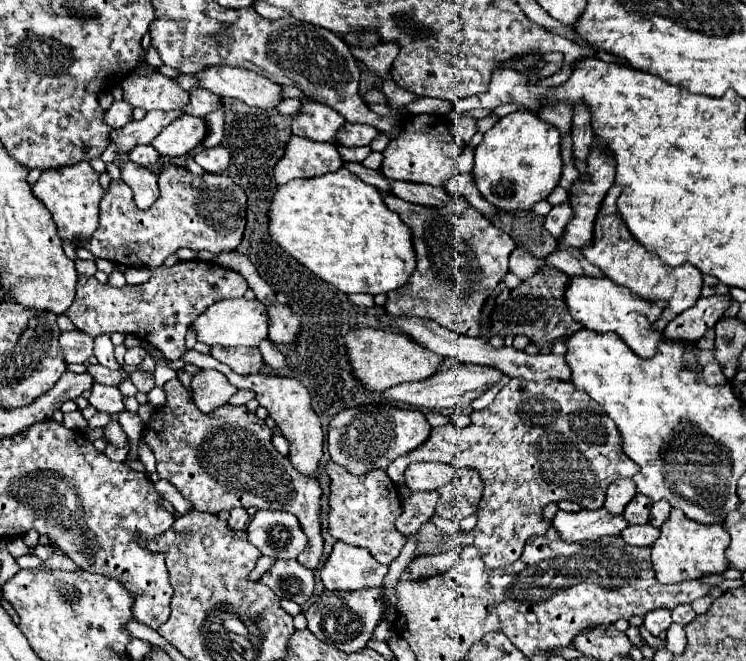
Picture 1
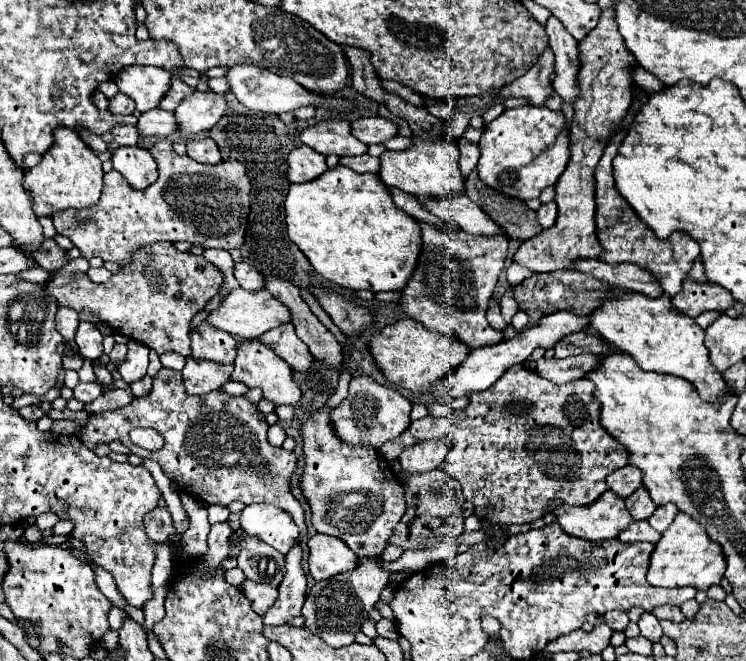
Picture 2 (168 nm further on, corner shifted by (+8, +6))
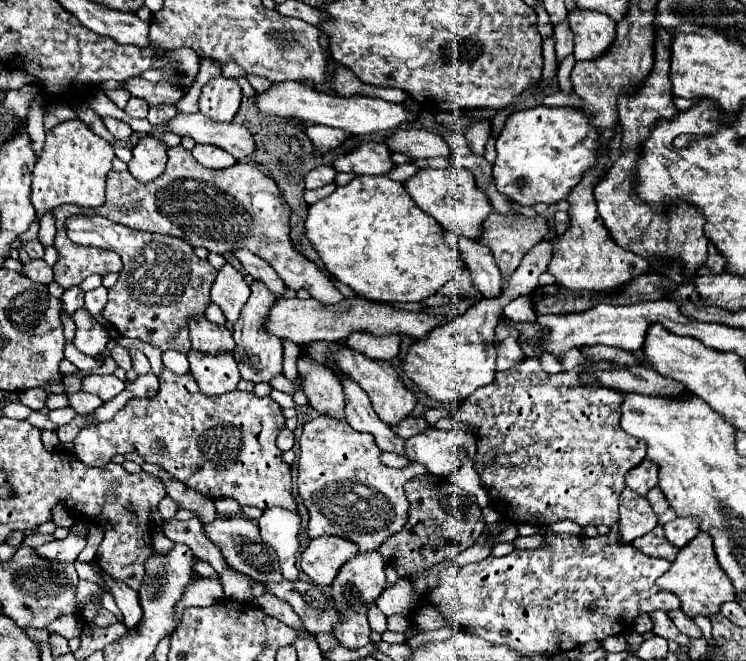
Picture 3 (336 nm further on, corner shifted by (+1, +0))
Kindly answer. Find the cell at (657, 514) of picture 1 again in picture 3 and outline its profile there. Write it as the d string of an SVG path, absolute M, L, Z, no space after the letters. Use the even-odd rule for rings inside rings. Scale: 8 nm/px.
M677 517L675 521L665 523L663 529L665 529L665 537L667 537L675 547L681 549L681 547L685 547L691 539L695 539L695 535L699 535L699 519L695 519L695 517L687 517L687 519Z

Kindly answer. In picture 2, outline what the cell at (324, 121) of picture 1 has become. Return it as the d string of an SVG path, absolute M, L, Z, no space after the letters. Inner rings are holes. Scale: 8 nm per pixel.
M326 119L322 123L304 127L298 133L300 141L304 145L310 145L312 149L316 149L318 153L326 153L326 155L362 155L366 153L366 145L356 141L356 137L352 137L350 133L350 123L344 119Z

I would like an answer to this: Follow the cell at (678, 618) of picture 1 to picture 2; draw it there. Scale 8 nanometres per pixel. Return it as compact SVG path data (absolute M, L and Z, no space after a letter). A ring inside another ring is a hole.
M662 605L662 607L656 607L652 613L654 613L658 619L670 619L670 621L676 621L676 623L680 623L680 621L686 619L686 617L682 615L680 607L674 607L674 605Z

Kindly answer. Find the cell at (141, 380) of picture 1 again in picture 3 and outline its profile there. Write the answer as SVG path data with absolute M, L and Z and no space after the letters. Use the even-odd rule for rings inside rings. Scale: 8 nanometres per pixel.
M129 349L129 355L131 355L131 359L133 359L133 369L135 369L139 375L143 375L143 373L147 373L147 371L151 369L147 357L145 357L141 351L137 351L137 349Z

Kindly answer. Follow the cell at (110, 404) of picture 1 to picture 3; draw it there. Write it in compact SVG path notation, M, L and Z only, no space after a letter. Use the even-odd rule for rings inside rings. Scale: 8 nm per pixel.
M85 391L69 393L67 399L69 399L69 407L75 409L75 413L91 413L97 407L103 405L103 401L97 395L91 395L91 393L85 393Z

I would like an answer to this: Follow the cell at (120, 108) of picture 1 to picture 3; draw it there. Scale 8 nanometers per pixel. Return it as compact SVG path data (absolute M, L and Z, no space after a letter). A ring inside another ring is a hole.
M131 97L129 103L127 103L127 107L125 107L125 113L127 113L129 117L145 119L145 117L147 117L147 109L149 109L147 101L143 101L143 99L139 99L139 97Z

